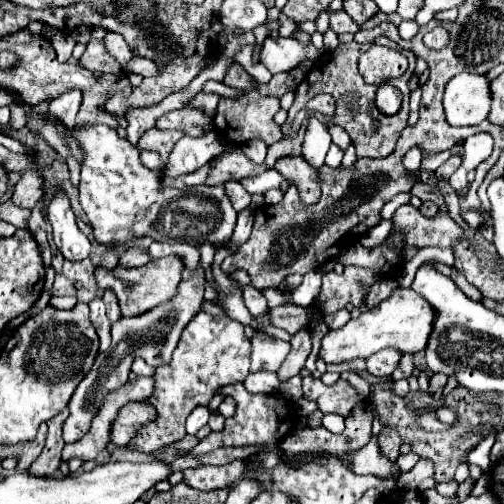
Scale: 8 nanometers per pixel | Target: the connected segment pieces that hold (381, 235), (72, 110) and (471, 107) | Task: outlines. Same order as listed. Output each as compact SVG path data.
M392 219L383 220L377 226L371 228L364 235L362 235L359 242L367 248L376 247L385 241L390 234L391 228Z
M67 91L65 95L61 95L49 103L49 115L53 115L59 123L63 123L67 129L71 129L75 125L79 105L81 105L81 93Z
M459 73L445 87L443 107L447 123L453 127L477 125L491 109L491 91L485 75Z

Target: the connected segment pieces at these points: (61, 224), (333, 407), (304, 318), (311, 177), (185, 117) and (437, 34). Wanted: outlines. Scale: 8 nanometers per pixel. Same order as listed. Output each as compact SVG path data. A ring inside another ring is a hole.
M59 193L51 201L51 205L47 209L47 217L49 217L49 223L53 227L55 247L59 249L63 259L83 261L85 257L89 257L91 243L79 231L75 215L73 215L73 211L69 207L69 201L67 201L67 197L63 193Z
M313 375L303 379L303 397L315 401L319 411L335 413L341 417L349 417L353 407L363 401L349 381L339 379L335 385L327 387Z
M279 305L279 307L271 309L269 315L271 315L271 323L275 327L285 329L287 333L301 331L309 321L307 311L303 307L299 307L299 305Z
M283 157L275 163L275 169L299 191L299 199L303 199L305 207L319 201L321 187L317 169L311 167L303 157Z
M181 109L163 115L157 121L159 129L179 129L185 135L201 137L212 128L212 119L203 113L203 109Z
M435 27L423 37L423 42L429 49L443 49L449 41L449 31L443 27Z

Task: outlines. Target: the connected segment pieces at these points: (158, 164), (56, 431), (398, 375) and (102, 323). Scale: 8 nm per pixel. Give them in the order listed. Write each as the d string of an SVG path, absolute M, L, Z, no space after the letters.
M142 151L140 153L140 159L143 165L151 170L165 169L164 163L161 161L159 154L155 151Z
M65 407L59 415L51 417L47 421L49 425L49 433L47 433L47 443L45 443L45 449L41 451L41 455L33 461L33 465L29 467L29 473L31 475L37 475L37 477L43 477L43 475L51 475L53 471L59 469L59 463L61 463L61 449L63 449L63 437L61 437L61 427L65 423L69 415L69 409Z
M403 355L401 357L401 361L399 361L399 367L393 371L393 379L407 379L409 375L411 375L411 371L413 371L413 355Z
M93 299L89 303L91 307L91 323L99 335L99 351L107 351L109 349L109 343L111 343L111 323L107 319L107 313L105 313L105 303L101 299Z

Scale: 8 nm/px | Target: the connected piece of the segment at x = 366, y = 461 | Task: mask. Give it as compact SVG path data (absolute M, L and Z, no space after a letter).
M370 396L368 399L372 404L371 411L374 415L371 439L363 449L359 449L357 453L353 453L349 461L341 461L341 463L345 467L351 467L351 471L357 473L357 475L377 475L377 477L383 477L383 479L389 477L389 475L397 475L399 477L401 475L399 467L379 453L377 436L382 426L374 400Z

